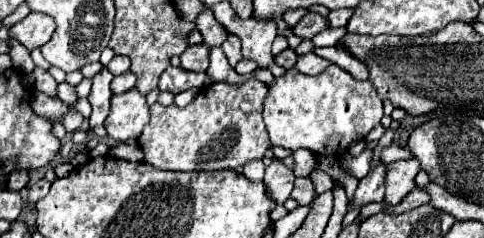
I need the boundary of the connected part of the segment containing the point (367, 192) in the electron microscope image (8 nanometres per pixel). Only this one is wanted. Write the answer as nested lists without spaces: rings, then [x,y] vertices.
[[[381,163],[365,179],[359,181],[355,197],[349,203],[349,211],[361,209],[367,203],[383,203],[383,199],[385,199],[385,165]]]

